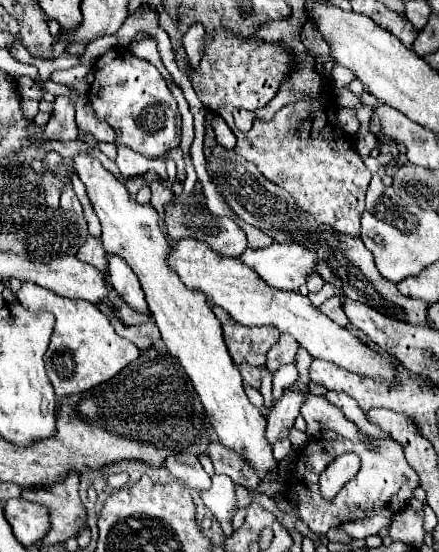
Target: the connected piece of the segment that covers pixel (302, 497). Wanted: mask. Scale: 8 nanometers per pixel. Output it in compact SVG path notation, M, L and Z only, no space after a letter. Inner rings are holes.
M311 439L297 453L297 485L289 487L289 503L301 515L301 519L311 527L313 533L325 535L331 527L339 527L341 523L365 519L373 515L393 517L397 511L407 507L413 497L413 489L419 485L419 477L413 467L407 463L405 455L399 453L399 445L391 439L377 439L377 449L371 451L365 443L349 443L347 439L327 441L327 439ZM343 453L357 453L361 459L361 471L345 483L345 487L335 495L333 501L325 501L319 491L319 475L327 469Z

